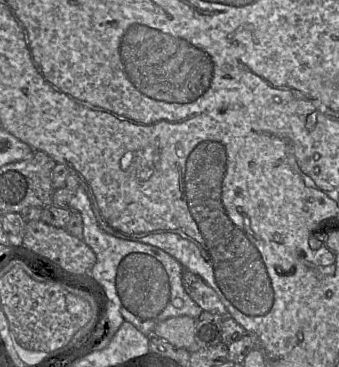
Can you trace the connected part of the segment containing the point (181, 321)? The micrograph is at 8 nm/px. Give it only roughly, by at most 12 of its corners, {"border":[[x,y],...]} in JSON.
{"border":[[185,315],[156,325],[153,335],[191,349],[195,319]]}

